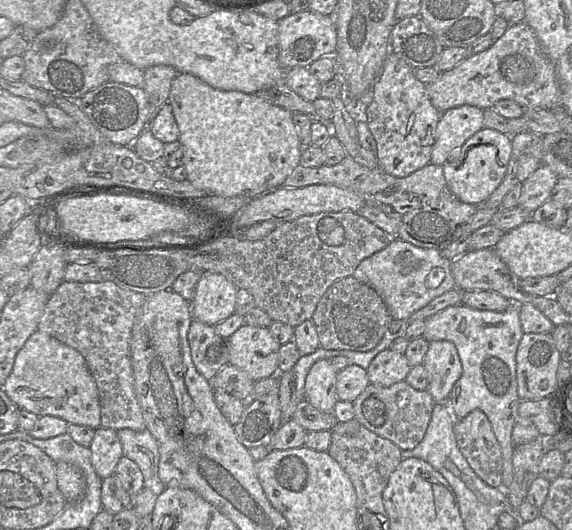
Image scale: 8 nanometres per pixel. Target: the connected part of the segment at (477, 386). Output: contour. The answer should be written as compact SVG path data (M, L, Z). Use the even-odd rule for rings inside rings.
M510 302L508 308L503 312L478 310L464 304L456 304L437 312L425 319L425 331L423 337L428 341L447 340L452 342L458 352L462 373L454 384L450 396L445 401L455 419L461 419L475 409L479 409L487 416L492 430L497 438L502 452L502 477L501 485L497 489L506 489L513 481L513 444L512 430L516 423L520 398L517 392L516 381L516 351L523 336L518 304Z

